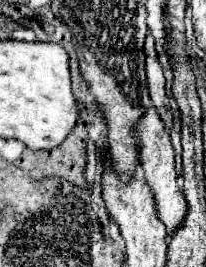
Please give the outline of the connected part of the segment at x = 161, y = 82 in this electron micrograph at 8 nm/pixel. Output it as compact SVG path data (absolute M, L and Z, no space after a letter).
M147 35L147 39L145 39L145 57L147 57L147 61L145 61L147 85L149 85L149 95L151 95L153 107L159 111L163 123L167 127L171 127L171 107L169 107L167 93L165 93L165 77L163 77L151 35Z

